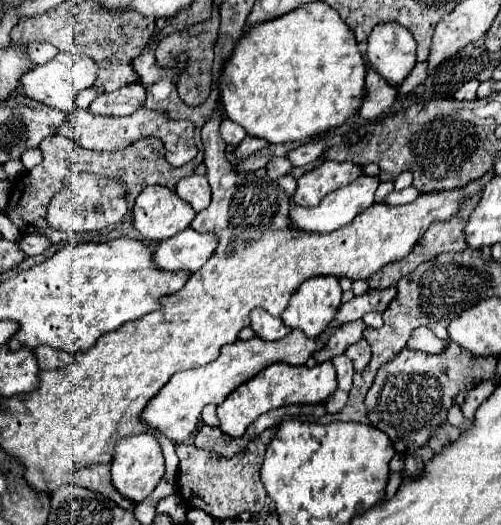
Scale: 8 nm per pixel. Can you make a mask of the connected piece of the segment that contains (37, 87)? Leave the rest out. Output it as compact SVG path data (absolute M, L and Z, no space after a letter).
M57 54L53 60L49 60L47 64L43 66L35 66L33 70L29 72L23 72L21 74L21 88L25 92L25 96L41 102L41 104L47 104L51 108L57 108L57 110L63 110L63 112L71 112L75 110L75 96L93 86L97 78L97 64L87 58L87 56L81 56L81 54Z

